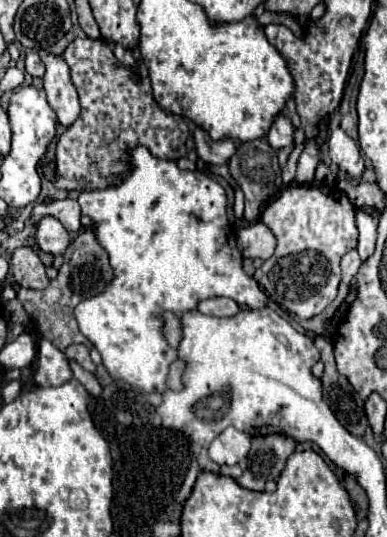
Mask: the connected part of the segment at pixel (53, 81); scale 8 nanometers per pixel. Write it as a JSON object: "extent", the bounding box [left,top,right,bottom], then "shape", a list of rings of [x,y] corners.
{"extent":[39,49,79,127],"shape":[[[41,49],[39,55],[41,59],[45,59],[45,67],[47,67],[47,73],[43,77],[47,103],[55,111],[57,121],[63,127],[69,127],[79,115],[79,99],[77,99],[77,89],[73,87],[69,77],[69,65],[61,57],[49,55]]]}

